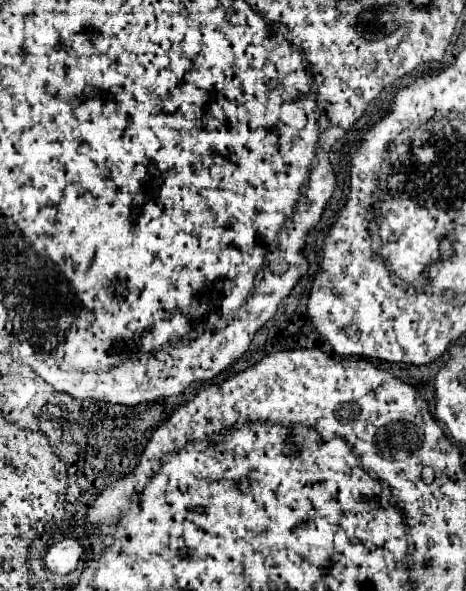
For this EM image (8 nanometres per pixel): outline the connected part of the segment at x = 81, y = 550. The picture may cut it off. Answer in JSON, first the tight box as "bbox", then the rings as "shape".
{"bbox":[46,538,88,574],"shape":[[[64,538],[46,552],[46,568],[56,574],[70,574],[76,570],[86,550],[88,546],[84,546],[80,538]]]}

